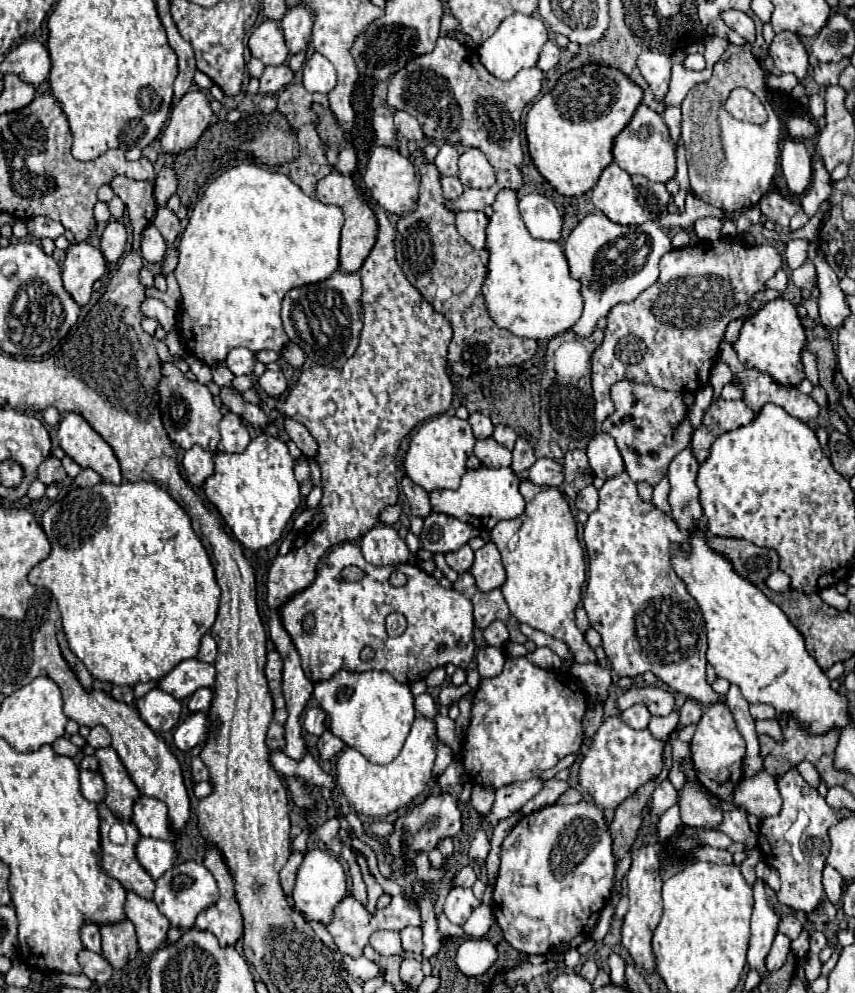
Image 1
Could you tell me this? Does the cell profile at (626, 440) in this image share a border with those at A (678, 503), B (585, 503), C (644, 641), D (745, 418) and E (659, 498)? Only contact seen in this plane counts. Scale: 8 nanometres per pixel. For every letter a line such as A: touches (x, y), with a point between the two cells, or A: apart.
A: touches (673, 458)
B: apart
C: touches (630, 477)
D: touches (692, 436)
E: touches (660, 481)

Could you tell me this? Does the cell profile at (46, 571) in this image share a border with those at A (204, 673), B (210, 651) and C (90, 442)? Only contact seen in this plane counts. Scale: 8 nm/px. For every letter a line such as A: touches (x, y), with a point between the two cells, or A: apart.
A: touches (175, 666)
B: touches (199, 644)
C: touches (112, 483)

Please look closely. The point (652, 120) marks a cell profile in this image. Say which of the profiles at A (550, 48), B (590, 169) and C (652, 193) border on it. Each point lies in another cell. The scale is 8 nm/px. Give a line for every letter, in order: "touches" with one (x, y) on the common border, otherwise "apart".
A: apart
B: touches (620, 131)
C: touches (637, 174)

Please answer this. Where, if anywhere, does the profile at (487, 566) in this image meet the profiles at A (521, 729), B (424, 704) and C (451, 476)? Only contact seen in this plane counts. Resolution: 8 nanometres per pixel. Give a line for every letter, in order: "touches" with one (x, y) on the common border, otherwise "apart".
A: apart
B: apart
C: apart

